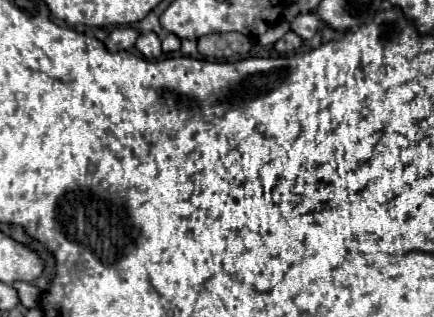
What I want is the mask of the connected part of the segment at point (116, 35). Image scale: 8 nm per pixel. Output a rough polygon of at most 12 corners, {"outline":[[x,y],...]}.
{"outline":[[120,26],[108,34],[108,52],[134,46],[138,32]]}

